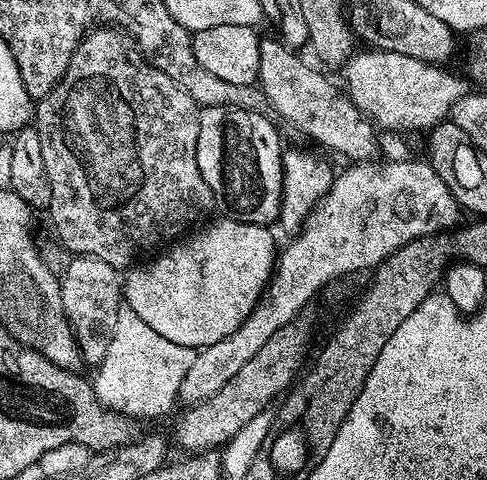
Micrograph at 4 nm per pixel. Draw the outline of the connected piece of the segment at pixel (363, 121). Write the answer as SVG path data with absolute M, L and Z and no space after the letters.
M262 37L260 42L258 87L263 92L270 104L272 111L277 112L281 117L299 128L305 135L310 136L317 144L346 156L349 162L373 162L377 156L377 135L378 129L364 113L350 102L348 95L340 87L333 88L333 84L320 72L320 67L312 68L311 65L303 62L294 49L286 47L276 37Z

